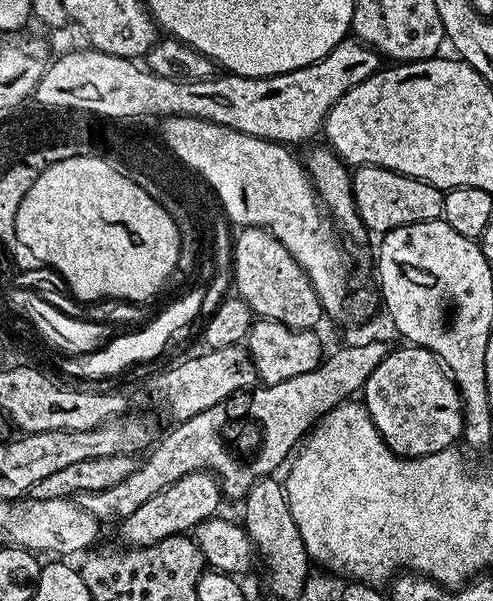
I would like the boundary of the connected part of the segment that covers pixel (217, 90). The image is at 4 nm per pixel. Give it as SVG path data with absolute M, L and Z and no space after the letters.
M345 37L342 42L324 59L314 61L305 67L287 71L281 75L266 77L246 77L220 73L206 81L170 81L166 77L158 77L152 71L145 69L139 62L122 57L114 57L110 53L102 53L93 47L84 51L68 51L49 62L47 70L34 92L39 106L57 110L87 111L88 114L103 115L109 121L120 119L140 119L143 115L185 115L191 119L205 119L223 127L234 129L238 133L253 135L259 139L269 139L271 143L304 143L315 135L321 134L324 118L330 113L333 105L343 95L350 93L354 85L366 81L371 75L377 74L382 67L382 56L373 47L367 47L355 37Z

